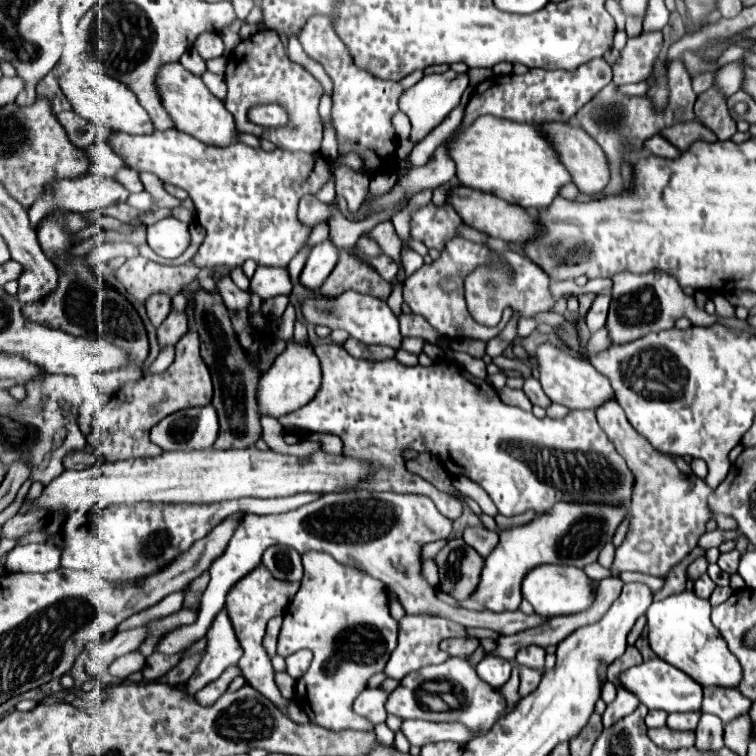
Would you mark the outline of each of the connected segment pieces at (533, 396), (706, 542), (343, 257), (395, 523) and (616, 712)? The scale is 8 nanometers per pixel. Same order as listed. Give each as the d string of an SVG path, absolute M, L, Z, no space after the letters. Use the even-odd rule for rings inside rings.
M532 376L524 380L522 390L524 390L524 394L530 398L530 402L532 402L532 404L538 404L538 406L542 406L542 408L546 408L546 406L550 404L550 398L544 394L544 390L542 390L540 382L538 382L536 378L532 378Z
M714 530L714 532L706 532L704 536L700 536L698 546L702 550L708 550L712 546L720 546L724 540L736 540L738 532L724 532L724 530Z
M340 250L340 260L336 264L336 270L332 270L332 274L320 286L320 292L326 296L338 296L344 290L356 290L386 300L390 296L388 288L392 288L390 282L382 280L376 272L372 272L368 264L354 258L350 250Z
M348 490L348 492L332 492L324 494L318 500L296 508L286 514L272 514L272 516L258 516L258 514L244 514L236 530L228 542L226 552L216 558L210 566L210 584L208 592L204 592L204 600L200 602L198 610L198 620L190 626L178 626L172 632L166 632L158 646L156 652L164 656L172 656L182 652L184 648L192 646L200 638L206 636L212 620L216 614L224 608L226 594L230 588L248 576L256 566L260 566L262 554L266 548L274 544L284 544L296 548L300 554L308 550L318 550L330 554L334 560L342 564L352 564L354 568L360 568L368 572L370 576L376 576L382 580L388 590L394 590L398 600L402 602L402 608L406 614L412 616L440 616L446 620L452 620L462 626L474 626L474 628L490 628L498 632L500 636L504 634L516 634L534 626L540 626L546 618L532 614L526 616L522 610L514 612L488 612L488 610L470 610L470 608L460 608L460 606L450 606L444 604L436 598L436 592L426 580L420 576L420 548L426 542L442 540L450 534L452 530L452 520L442 516L434 502L426 496L408 496L408 494L392 494L392 492L376 492L376 490ZM386 520L388 520L388 530L386 530ZM370 526L372 526L372 542L370 542ZM354 528L356 528L356 538L354 538Z
M618 686L618 696L616 696L616 700L614 700L612 704L608 704L608 706L606 706L606 712L602 714L604 728L610 728L612 722L616 722L616 720L620 720L620 718L632 714L632 712L638 708L638 704L640 704L640 700L638 700L630 690L626 690L624 686Z

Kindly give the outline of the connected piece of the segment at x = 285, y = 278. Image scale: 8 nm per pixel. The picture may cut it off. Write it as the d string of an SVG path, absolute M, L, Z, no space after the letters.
M256 268L256 274L250 280L250 288L262 300L290 294L292 282L286 268Z

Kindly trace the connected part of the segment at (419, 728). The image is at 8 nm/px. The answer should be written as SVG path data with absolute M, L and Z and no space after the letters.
M404 720L400 732L408 738L412 746L426 746L442 740L452 740L466 744L472 734L462 724L434 724L434 722L422 722L422 720Z

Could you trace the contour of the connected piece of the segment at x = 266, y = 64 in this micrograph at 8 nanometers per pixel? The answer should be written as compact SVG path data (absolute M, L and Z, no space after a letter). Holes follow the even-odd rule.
M274 30L256 32L254 36L242 40L228 56L228 68L226 68L224 78L228 84L228 96L224 104L226 104L226 110L234 116L240 132L254 134L258 138L268 138L272 144L288 152L308 152L308 154L320 152L322 124L318 116L318 102L320 102L324 88L310 72L306 72L300 64L288 58ZM268 102L284 104L288 112L292 114L292 122L284 128L262 128L262 126L252 124L246 118L248 108L256 104L268 104Z

